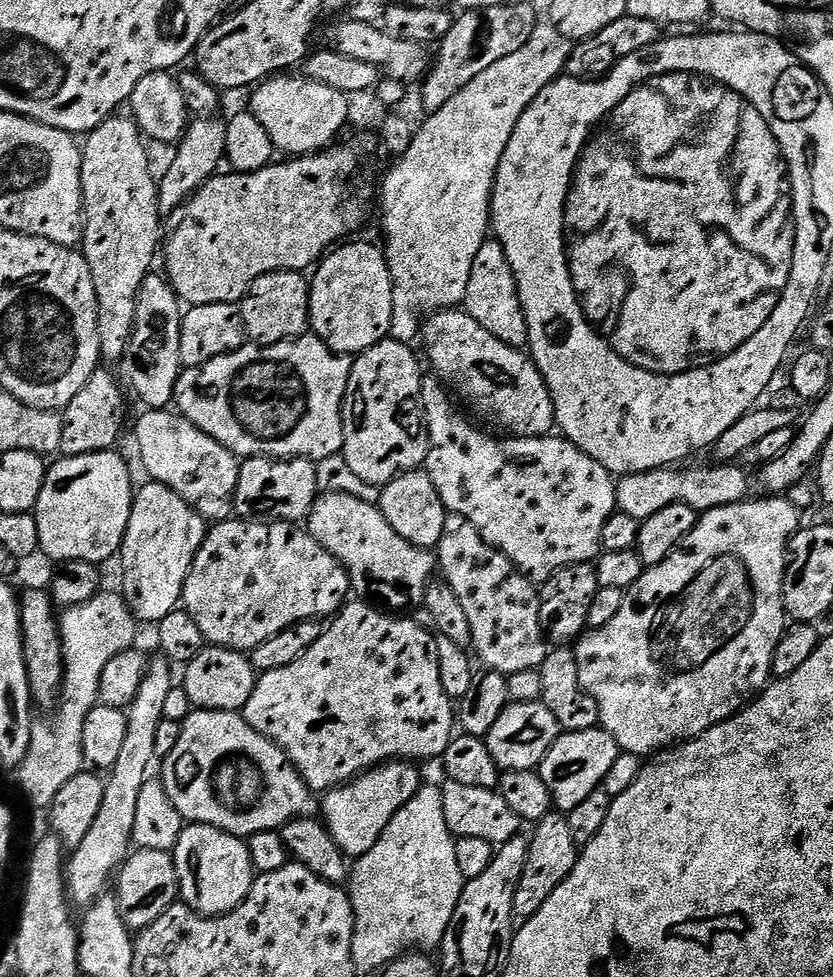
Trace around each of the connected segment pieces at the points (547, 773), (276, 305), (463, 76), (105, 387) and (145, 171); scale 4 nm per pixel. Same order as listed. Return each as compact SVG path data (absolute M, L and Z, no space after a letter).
M600 726L581 732L565 731L560 735L538 769L552 794L555 807L571 810L582 806L582 802L586 802L586 798L590 798L590 794L597 792L603 785L606 774L610 774L621 751L620 743Z
M285 270L283 272L267 272L255 280L244 299L239 301L240 313L244 319L244 330L247 339L253 345L281 344L284 340L296 340L310 328L310 280L303 271Z
M492 4L477 12L457 15L452 21L450 34L446 34L435 49L428 75L422 81L424 89L420 96L424 99L425 113L442 110L442 106L446 106L446 102L466 86L466 82L474 82L482 70L494 66L494 62L502 62L506 54L522 50L522 46L530 42L530 34L534 34L537 23L536 8L532 4Z
M97 367L91 378L78 390L78 394L63 409L64 434L60 452L64 456L81 456L91 452L107 452L115 449L116 439L124 428L124 392L116 376L106 369Z
M113 114L87 133L82 144L84 191L84 239L82 251L94 278L96 305L100 311L100 356L125 359L136 321L136 299L142 282L153 271L156 247L161 247L160 189L148 165L145 137L136 121Z

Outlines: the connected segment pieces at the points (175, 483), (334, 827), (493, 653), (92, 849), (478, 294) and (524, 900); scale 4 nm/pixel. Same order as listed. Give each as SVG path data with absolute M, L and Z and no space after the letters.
M148 410L145 413L136 424L136 448L145 470L152 475L149 477L178 493L208 522L229 519L234 512L241 461L185 416L172 410Z
M394 760L380 765L378 768L369 768L360 773L355 780L341 784L340 787L331 789L323 797L324 816L323 823L326 825L329 834L336 839L336 844L349 858L359 858L364 855L378 842L380 835L386 830L390 821L422 787L420 772L415 763L406 760Z
M449 515L438 545L438 568L441 573L444 571L443 579L452 588L469 618L471 647L480 655L485 669L511 674L531 668L539 669L545 663L543 660L548 656L550 644L540 621L540 593L537 585L512 564L510 558L488 545L466 517Z
M140 724L140 728L128 728L126 742L122 746L122 754L118 754L118 762L107 777L104 785L104 801L98 810L98 814L94 818L94 822L89 828L83 829L84 837L80 840L80 845L76 848L76 853L71 853L70 859L66 864L66 887L73 905L84 904L83 906L91 906L109 891L110 885L113 883L114 877L119 873L121 864L128 859L130 855L130 847L128 843L132 840L132 831L135 833L138 828L138 806L140 805L140 796L143 794L148 776L148 763L152 760L152 755L158 752L158 746L152 743L152 728L144 728L144 724Z
M495 238L484 241L474 258L474 270L470 274L470 286L466 290L463 307L468 315L482 325L494 338L506 342L512 348L523 349L528 342L528 323L520 305L516 289L516 274L504 253L504 247Z
M552 810L539 820L535 828L536 833L530 836L528 845L528 861L514 894L515 915L520 918L533 916L539 910L542 902L546 902L546 898L550 898L550 894L554 894L554 890L558 890L572 873L578 859L576 832L567 815Z

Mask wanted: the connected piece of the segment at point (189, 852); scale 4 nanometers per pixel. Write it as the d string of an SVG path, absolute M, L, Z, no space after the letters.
M189 823L188 829L175 837L174 855L180 879L183 903L196 909L201 916L224 916L248 899L254 879L254 869L247 843L209 824Z

